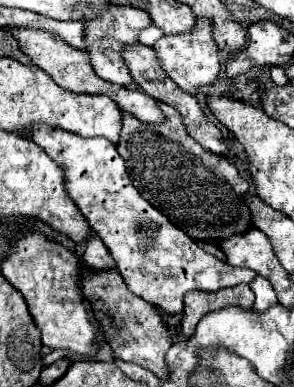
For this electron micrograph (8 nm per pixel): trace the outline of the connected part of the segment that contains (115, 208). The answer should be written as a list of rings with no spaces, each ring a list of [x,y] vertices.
[[[36,129],[36,137],[32,137],[34,143],[46,149],[46,153],[64,167],[66,171],[66,191],[82,211],[82,215],[88,219],[92,231],[104,241],[104,245],[110,249],[120,275],[124,277],[128,289],[142,297],[144,301],[164,309],[166,313],[182,313],[184,311],[184,295],[188,291],[218,291],[224,287],[234,287],[238,283],[252,283],[256,277],[256,271],[246,267],[232,267],[214,255],[206,253],[188,233],[172,225],[158,209],[154,209],[132,185],[126,165],[122,157],[118,155],[116,147],[110,141],[100,139],[84,139],[76,137],[74,133],[64,133],[62,129]]]

